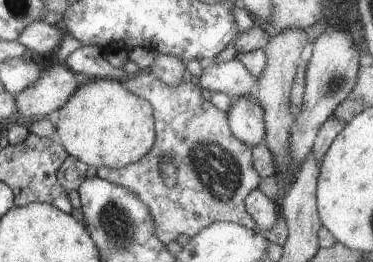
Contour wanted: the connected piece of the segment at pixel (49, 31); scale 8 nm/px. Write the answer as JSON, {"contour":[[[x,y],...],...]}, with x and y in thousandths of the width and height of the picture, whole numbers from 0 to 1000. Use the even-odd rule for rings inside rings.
{"contour":[[[102,80],[75,92],[64,122],[48,137],[48,160],[67,176],[78,198],[97,198],[107,214],[155,206],[169,156],[172,115],[166,95],[134,80]]]}

